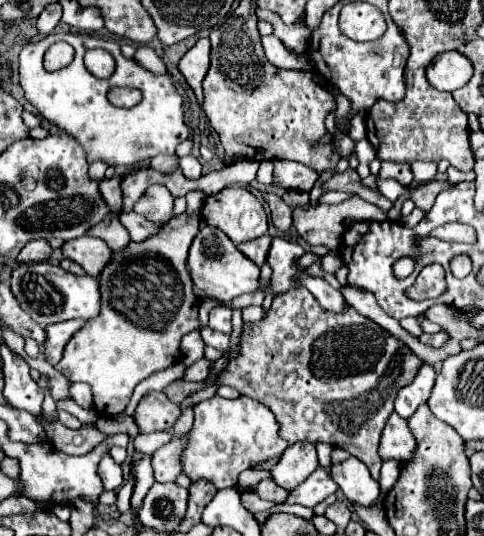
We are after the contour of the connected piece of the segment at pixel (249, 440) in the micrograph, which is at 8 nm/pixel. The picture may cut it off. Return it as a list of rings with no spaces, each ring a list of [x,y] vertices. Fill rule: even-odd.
[[[212,397],[208,401],[202,401],[194,407],[196,419],[190,429],[190,439],[180,455],[182,473],[188,475],[190,483],[196,483],[200,479],[210,481],[216,489],[226,489],[236,485],[238,475],[244,469],[260,467],[266,461],[280,457],[282,451],[288,447],[288,443],[278,435],[280,425],[274,417],[274,413],[250,399],[250,397],[238,397],[238,399],[222,399]]]

